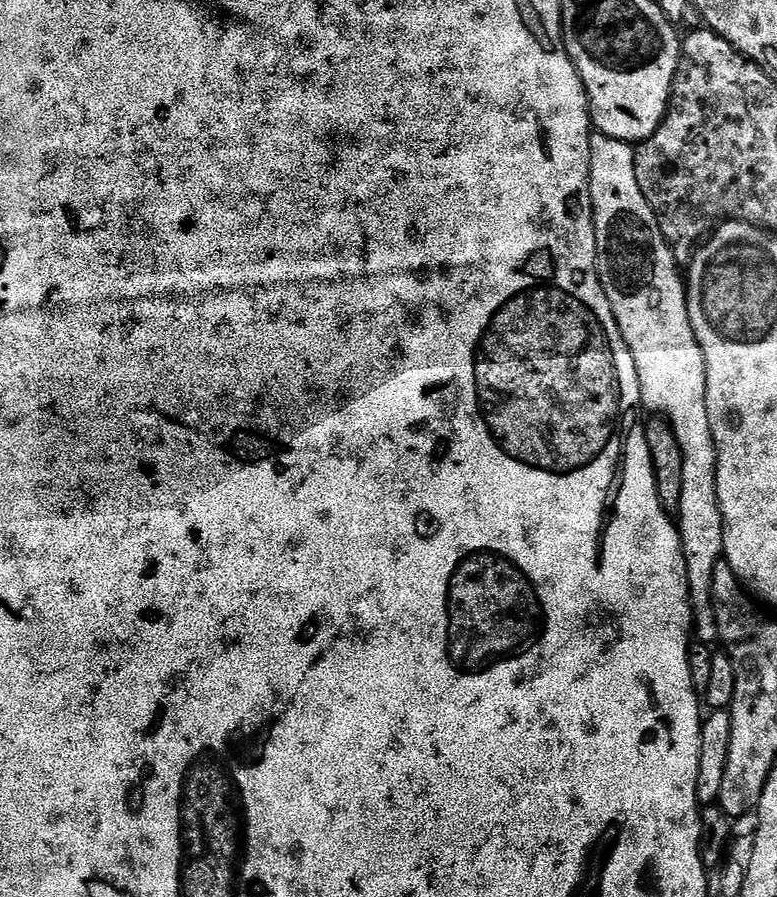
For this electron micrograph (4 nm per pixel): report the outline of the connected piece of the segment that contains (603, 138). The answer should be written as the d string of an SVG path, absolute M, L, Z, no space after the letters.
M593 131L590 138L590 198L596 231L598 278L610 302L610 310L614 310L618 330L634 358L641 405L667 420L678 438L678 446L682 446L682 502L678 527L688 571L694 636L699 643L712 646L720 638L712 591L714 570L724 555L724 519L716 489L716 443L714 434L710 434L710 414L706 410L706 362L690 326L686 284L672 248L658 226L658 218L638 186L633 145Z

